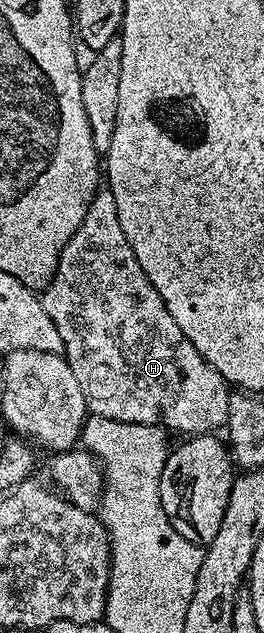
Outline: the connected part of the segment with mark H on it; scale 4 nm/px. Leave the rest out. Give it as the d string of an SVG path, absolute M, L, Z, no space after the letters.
M107 186L93 196L91 206L87 206L87 218L71 234L67 246L61 248L55 274L40 297L43 310L47 310L55 330L59 330L59 338L63 338L65 361L71 366L71 374L75 374L86 409L92 415L132 424L159 424L170 433L213 434L224 429L229 417L230 385L191 346L183 330L175 326L175 318L167 314L163 298L143 274L131 242L127 242L127 234L119 226L115 194Z

